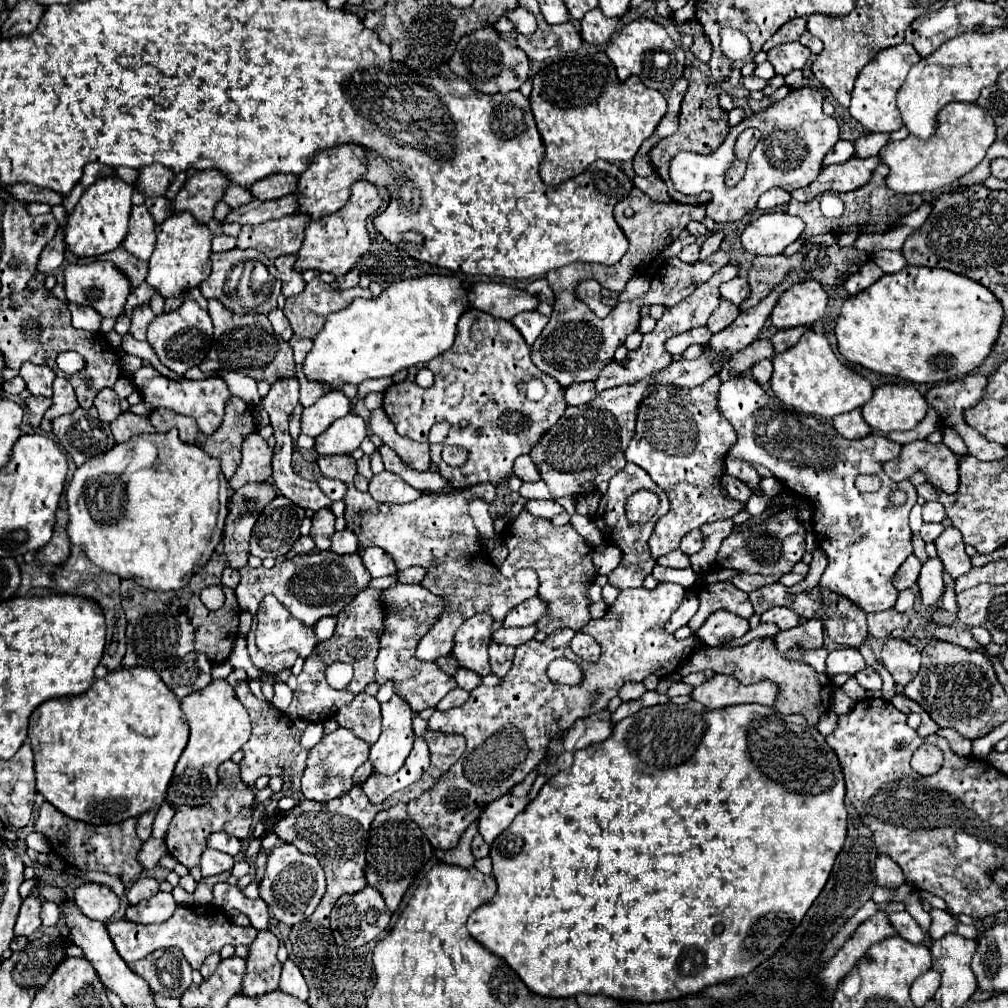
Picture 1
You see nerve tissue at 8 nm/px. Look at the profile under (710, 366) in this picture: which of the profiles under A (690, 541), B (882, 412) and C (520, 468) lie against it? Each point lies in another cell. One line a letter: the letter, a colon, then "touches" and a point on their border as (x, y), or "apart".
A: apart
B: apart
C: touches (536, 466)

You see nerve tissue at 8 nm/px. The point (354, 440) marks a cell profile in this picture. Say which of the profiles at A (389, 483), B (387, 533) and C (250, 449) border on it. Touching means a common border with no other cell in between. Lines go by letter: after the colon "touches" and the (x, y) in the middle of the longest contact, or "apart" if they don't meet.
A: apart
B: touches (333, 454)
C: apart

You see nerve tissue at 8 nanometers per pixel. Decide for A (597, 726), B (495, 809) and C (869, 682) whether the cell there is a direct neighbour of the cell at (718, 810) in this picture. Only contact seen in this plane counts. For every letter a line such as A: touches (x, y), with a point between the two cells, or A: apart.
A: touches (599, 741)
B: touches (511, 823)
C: apart

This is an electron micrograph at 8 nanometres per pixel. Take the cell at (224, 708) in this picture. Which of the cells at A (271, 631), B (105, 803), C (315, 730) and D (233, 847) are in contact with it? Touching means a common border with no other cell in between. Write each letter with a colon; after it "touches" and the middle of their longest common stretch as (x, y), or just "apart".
A: apart
B: touches (182, 750)
C: apart
D: apart

